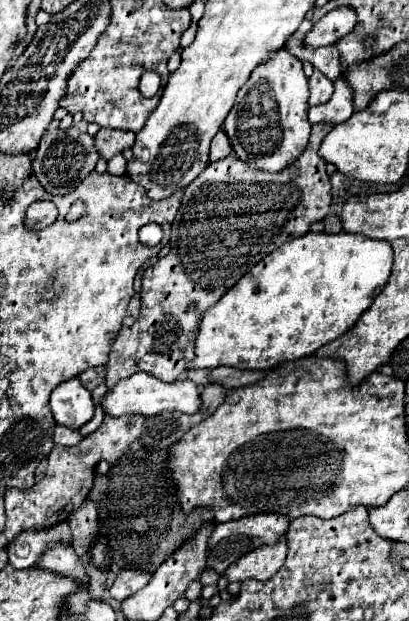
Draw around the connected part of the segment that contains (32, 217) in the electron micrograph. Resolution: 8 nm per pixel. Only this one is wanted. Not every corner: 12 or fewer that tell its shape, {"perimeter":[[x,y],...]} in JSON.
{"perimeter":[[36,201],[27,209],[29,229],[43,229],[57,221],[57,207]]}

